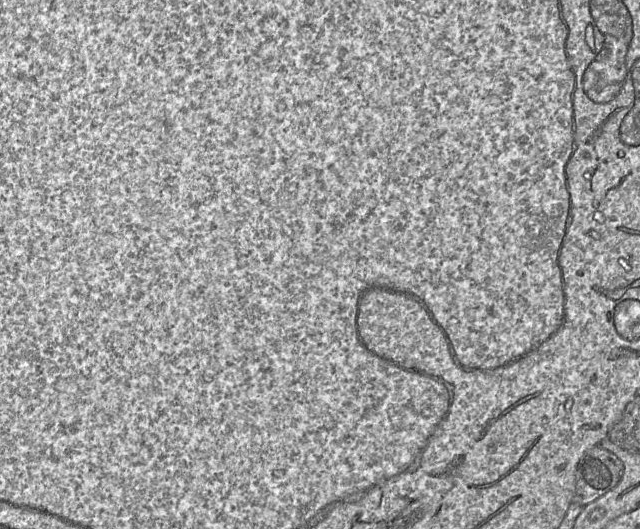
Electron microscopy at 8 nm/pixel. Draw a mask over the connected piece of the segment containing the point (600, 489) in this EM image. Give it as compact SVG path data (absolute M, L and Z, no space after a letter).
M600 445L587 450L576 472L576 487L572 502L581 506L595 501L613 489L624 473L622 461Z

